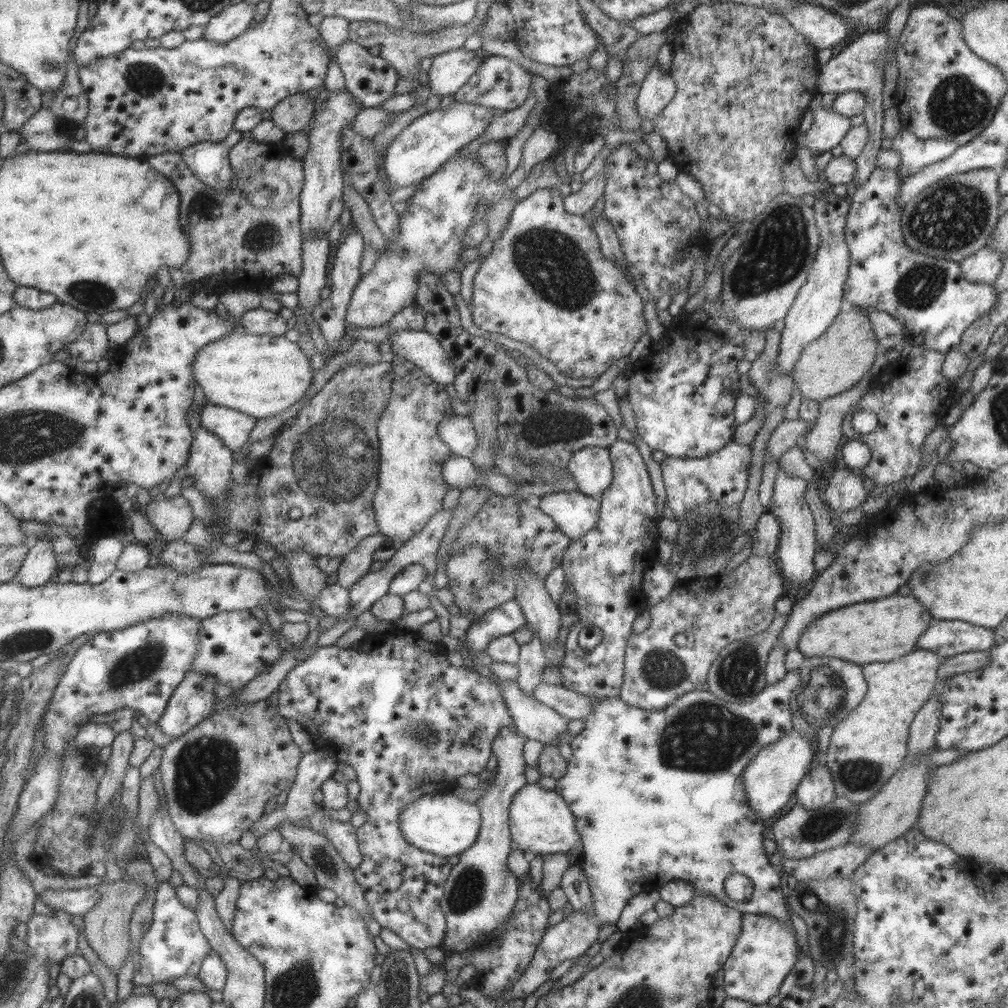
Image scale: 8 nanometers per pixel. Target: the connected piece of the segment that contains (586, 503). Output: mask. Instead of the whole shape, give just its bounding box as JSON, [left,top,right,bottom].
[536,491,600,541]

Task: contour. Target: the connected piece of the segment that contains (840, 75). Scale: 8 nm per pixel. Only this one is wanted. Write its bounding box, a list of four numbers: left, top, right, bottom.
[817,31,897,188]

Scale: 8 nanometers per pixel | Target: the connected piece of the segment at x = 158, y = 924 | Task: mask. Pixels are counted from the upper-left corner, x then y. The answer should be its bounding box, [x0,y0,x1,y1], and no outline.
[131,881,210,987]

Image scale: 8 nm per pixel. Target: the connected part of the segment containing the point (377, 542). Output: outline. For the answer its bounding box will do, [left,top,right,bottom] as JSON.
[335,534,387,589]

